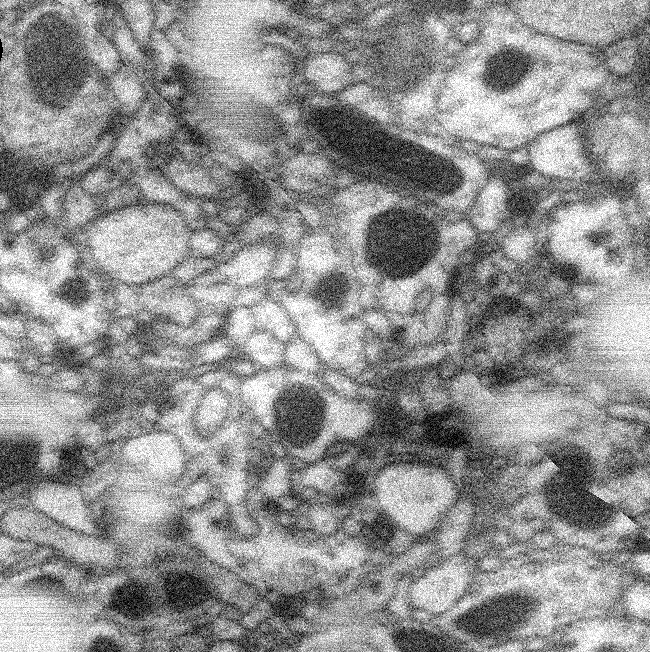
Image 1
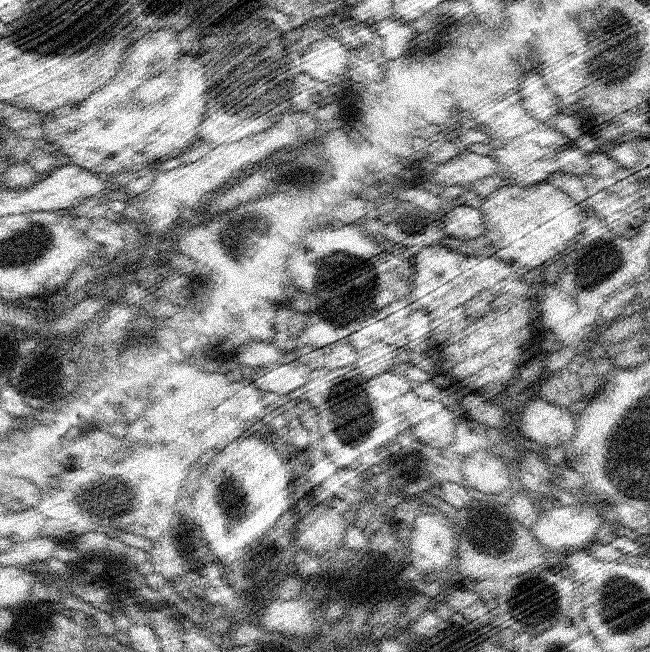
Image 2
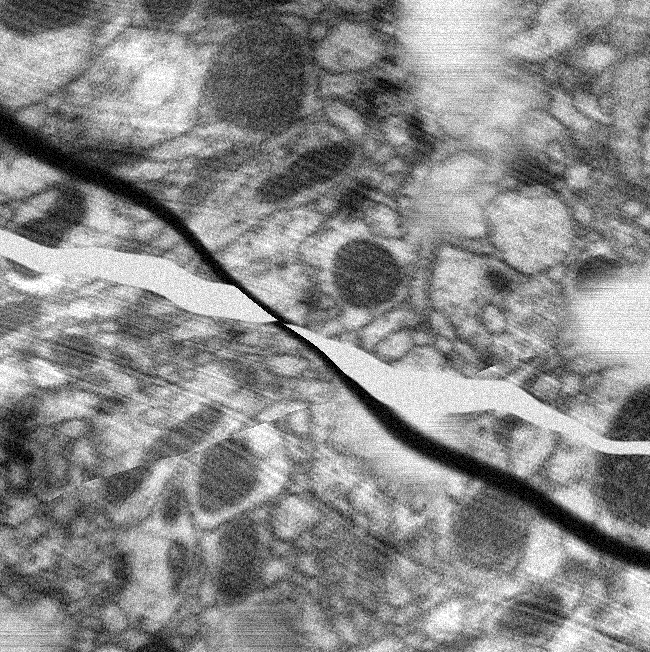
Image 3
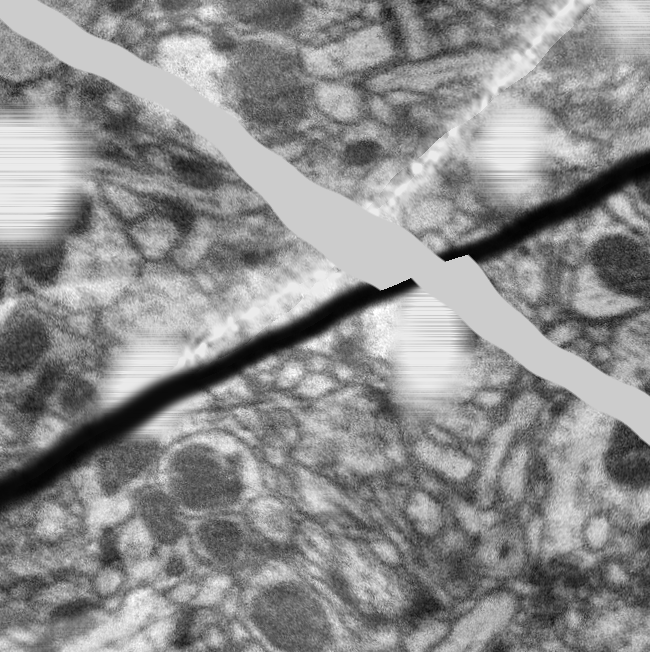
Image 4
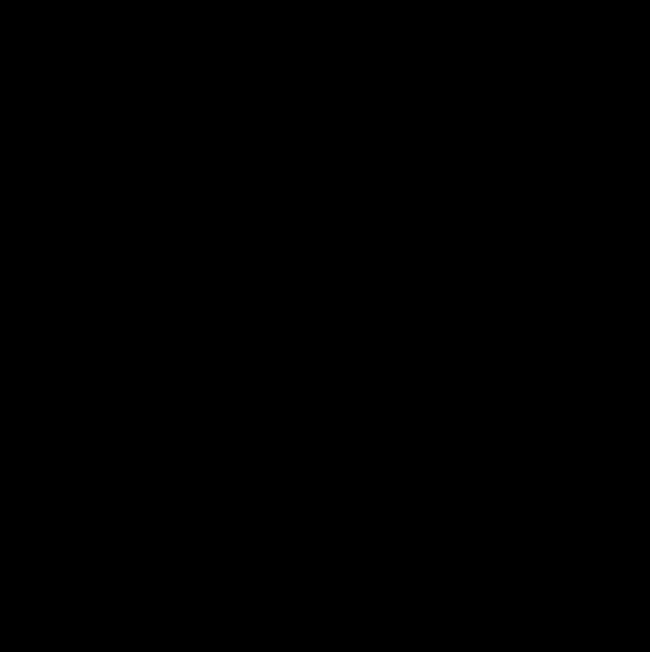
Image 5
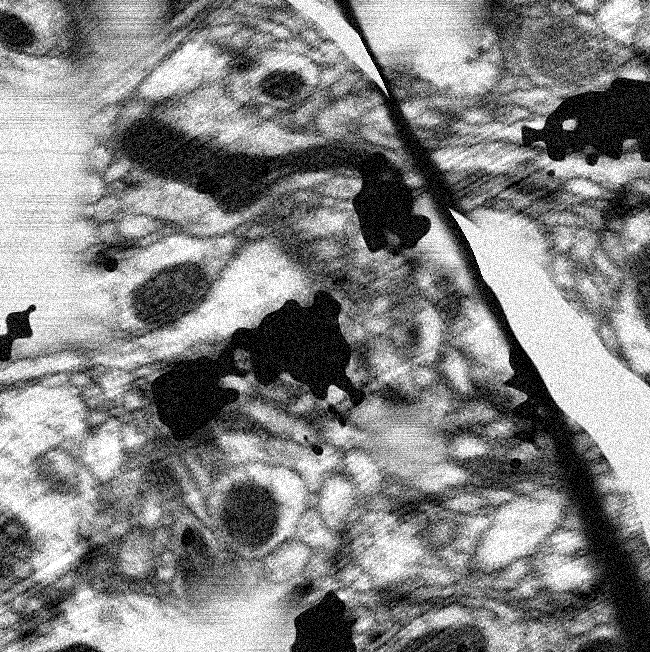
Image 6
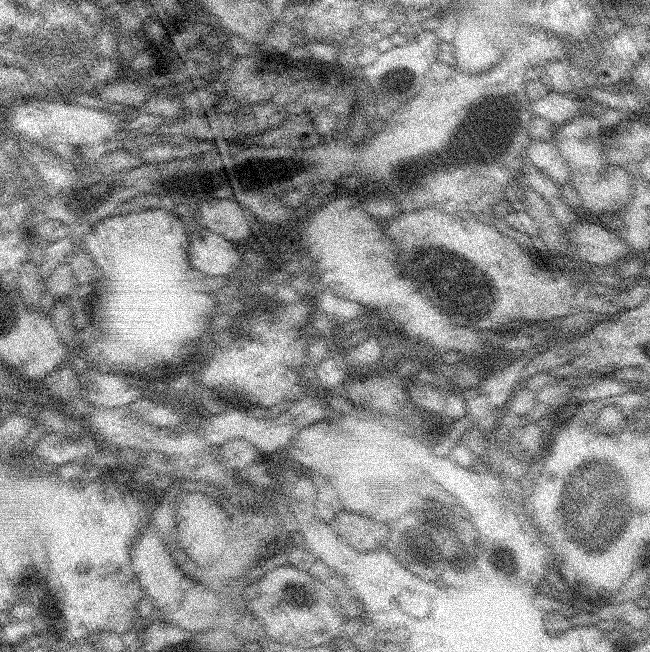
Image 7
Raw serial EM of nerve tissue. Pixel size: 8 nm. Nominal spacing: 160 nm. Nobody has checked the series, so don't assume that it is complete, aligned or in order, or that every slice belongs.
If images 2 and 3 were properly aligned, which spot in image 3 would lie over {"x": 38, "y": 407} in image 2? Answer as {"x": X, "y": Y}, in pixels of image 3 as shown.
{"x": 68, "y": 372}

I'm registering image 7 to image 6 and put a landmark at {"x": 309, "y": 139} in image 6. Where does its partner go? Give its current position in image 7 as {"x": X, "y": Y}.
{"x": 352, "y": 140}

